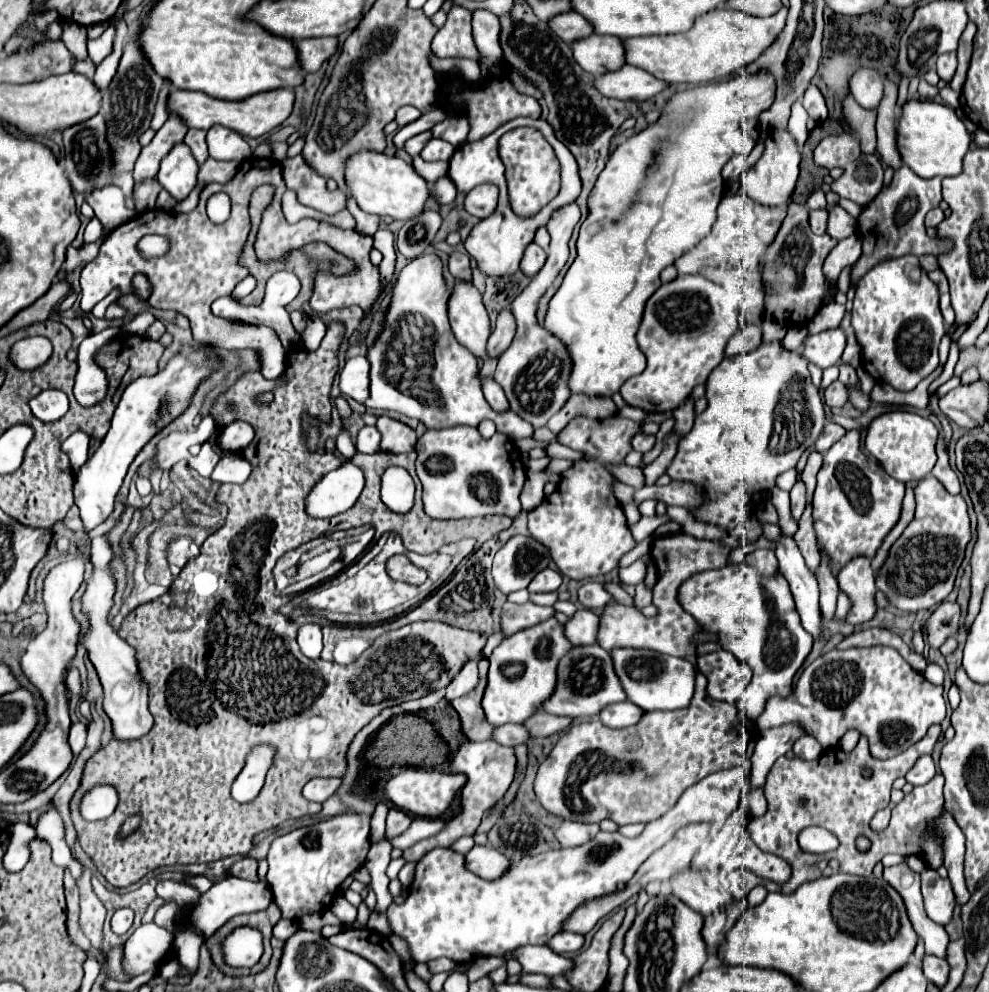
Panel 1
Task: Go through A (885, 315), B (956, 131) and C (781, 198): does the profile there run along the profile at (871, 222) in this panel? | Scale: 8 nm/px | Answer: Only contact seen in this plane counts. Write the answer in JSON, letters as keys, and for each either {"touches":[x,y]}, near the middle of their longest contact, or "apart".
{"A":{"touches":[886,260]},"B":{"touches":[919,175]},"C":"apart"}

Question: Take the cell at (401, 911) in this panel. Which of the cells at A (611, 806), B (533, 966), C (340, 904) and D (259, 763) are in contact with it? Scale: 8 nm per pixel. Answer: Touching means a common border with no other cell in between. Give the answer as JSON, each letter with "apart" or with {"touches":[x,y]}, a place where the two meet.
{"A":{"touches":[684,791]},"B":{"touches":[522,946]},"C":"apart","D":"apart"}

